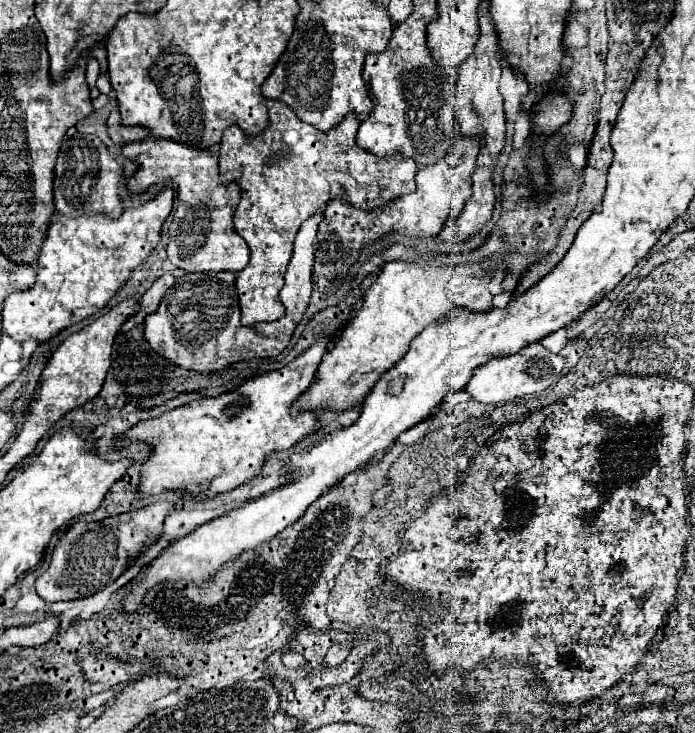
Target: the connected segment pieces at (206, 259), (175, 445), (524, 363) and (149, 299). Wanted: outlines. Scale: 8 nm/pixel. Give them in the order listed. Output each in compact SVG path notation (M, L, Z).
M146 138L144 142L140 140L140 142L128 142L128 144L124 144L122 152L124 152L124 156L128 156L128 158L132 158L132 160L138 162L136 174L128 180L128 188L130 188L132 192L144 192L144 190L146 190L148 186L152 186L152 184L170 184L170 186L174 186L174 190L176 190L176 200L178 200L178 204L174 204L174 220L172 220L172 230L170 230L170 234L168 234L168 248L166 248L168 258L170 258L170 262L172 262L176 268L182 268L182 270L186 270L186 272L220 272L220 270L240 272L240 270L248 264L248 260L250 260L248 244L236 234L234 224L232 224L232 216L234 216L234 210L236 210L238 200L240 200L240 186L238 186L236 182L224 184L224 182L220 180L220 174L218 174L218 158L216 158L216 152L214 152L214 150L202 150L202 148L198 148L198 146L182 144L182 142L168 140L168 138Z
M322 336L280 370L252 376L236 390L166 410L158 418L142 420L124 432L120 436L124 446L126 440L144 440L154 448L150 458L142 464L142 496L160 494L164 490L186 490L194 496L214 498L258 476L268 454L298 444L314 430L318 416L316 412L292 414L292 408L314 382L318 364L328 352L330 342L330 336Z
M532 344L520 350L518 354L504 356L504 358L492 358L480 368L476 368L470 382L466 384L466 392L472 394L472 398L478 402L506 404L506 402L516 400L516 396L522 398L522 396L530 396L530 394L546 390L556 380L556 374L562 372L564 364L566 364L566 358L562 358L560 354L552 354L542 344Z
M168 272L168 274L164 274L162 278L158 278L146 292L144 292L144 296L140 296L140 306L142 306L142 312L144 314L150 314L150 312L154 312L156 308L158 308L158 304L160 304L160 300L162 300L162 296L164 296L164 292L172 286L176 282L176 278L172 276L172 272Z

